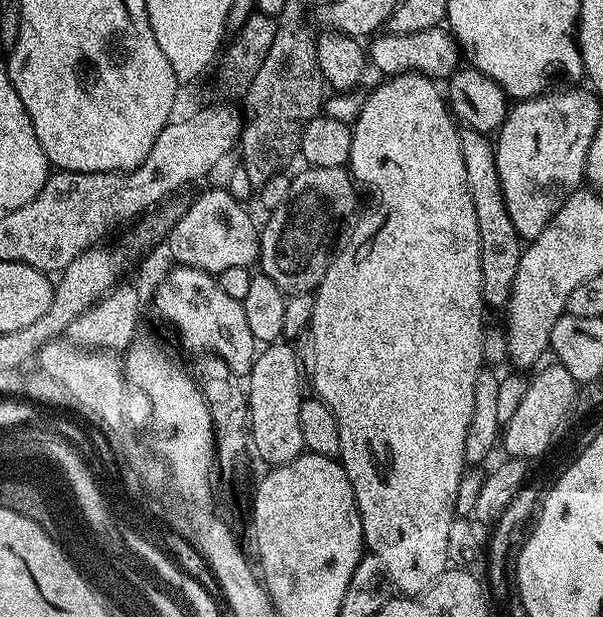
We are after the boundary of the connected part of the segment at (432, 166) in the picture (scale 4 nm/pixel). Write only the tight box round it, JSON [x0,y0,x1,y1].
[310,71,486,595]

